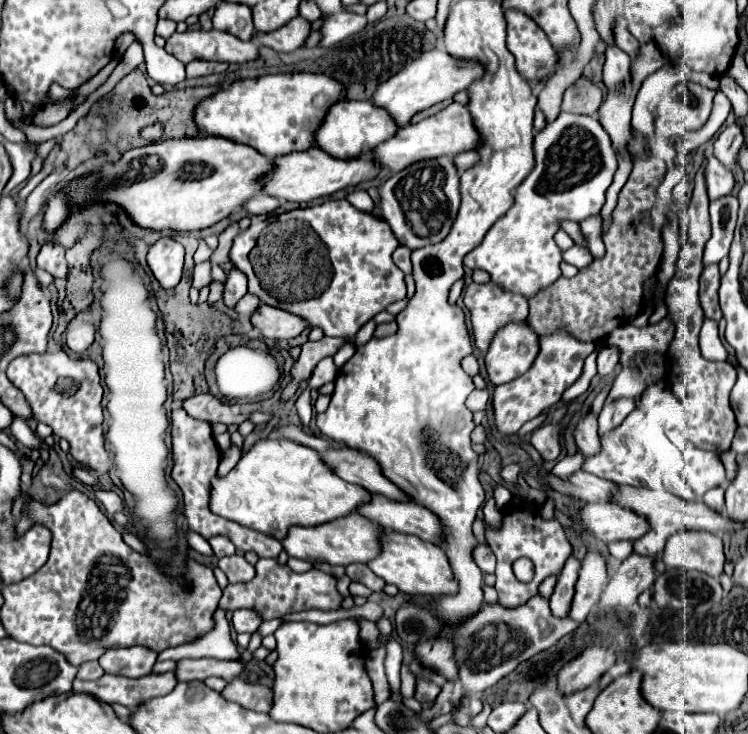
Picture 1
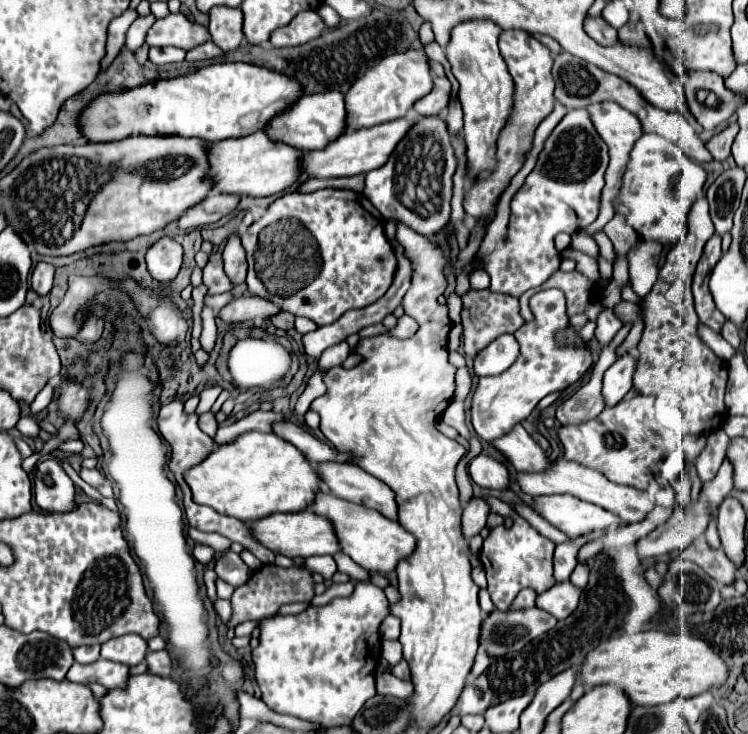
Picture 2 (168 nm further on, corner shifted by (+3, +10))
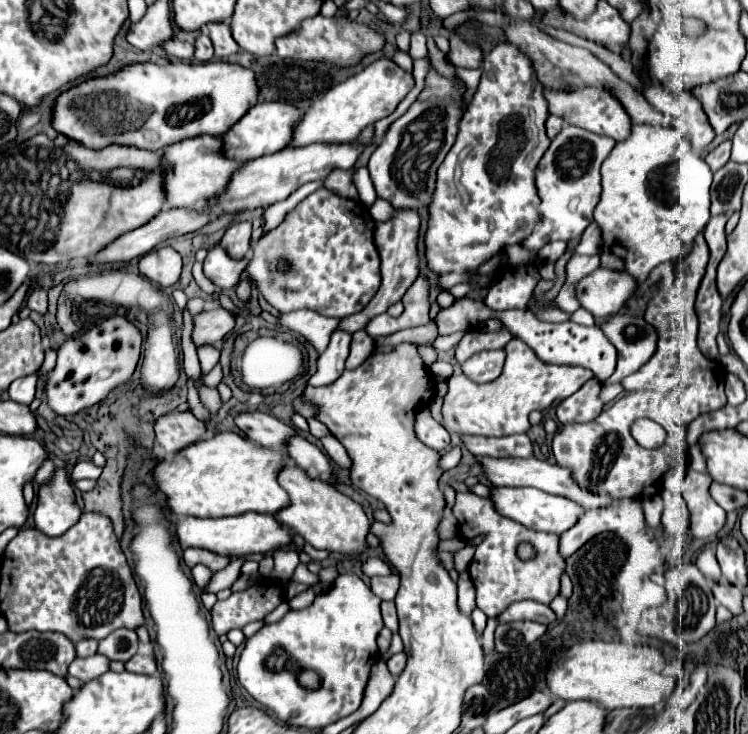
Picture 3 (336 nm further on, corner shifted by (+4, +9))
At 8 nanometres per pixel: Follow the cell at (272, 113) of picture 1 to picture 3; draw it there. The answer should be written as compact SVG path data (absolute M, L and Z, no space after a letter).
M134 62L110 76L88 78L64 90L52 106L56 132L92 150L110 144L142 150L162 150L196 134L224 134L248 106L258 100L254 72L230 62Z

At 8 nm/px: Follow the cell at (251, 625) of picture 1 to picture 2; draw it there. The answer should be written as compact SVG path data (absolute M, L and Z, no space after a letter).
M215 599L213 603L215 603L215 611L219 613L221 621L227 625L227 623L231 621L231 617L233 617L233 607L231 607L231 601L229 601L229 599L227 599L227 601L223 601L223 599Z

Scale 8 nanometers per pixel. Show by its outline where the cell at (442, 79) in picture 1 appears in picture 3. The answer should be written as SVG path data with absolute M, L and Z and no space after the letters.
M380 58L366 66L362 72L350 76L346 82L340 82L338 86L330 88L322 98L318 98L306 114L296 122L290 148L302 148L314 142L322 144L350 144L358 138L358 134L374 124L376 120L386 118L392 114L398 106L398 102L412 90L414 78L412 74L406 74L402 68L398 68L392 60Z

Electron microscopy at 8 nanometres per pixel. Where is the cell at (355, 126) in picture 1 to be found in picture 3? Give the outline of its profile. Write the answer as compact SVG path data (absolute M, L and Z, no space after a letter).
M258 102L254 104L228 132L220 134L222 140L222 154L236 162L250 162L254 158L260 158L262 154L274 154L276 150L282 150L288 146L288 138L292 138L292 124L296 124L296 118L304 114L296 110L294 106L288 106L286 102Z

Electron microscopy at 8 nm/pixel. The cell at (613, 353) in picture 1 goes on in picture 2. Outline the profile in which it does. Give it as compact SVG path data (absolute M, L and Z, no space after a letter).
M605 309L599 317L597 317L597 329L595 329L595 339L599 341L601 347L609 345L615 337L615 333L623 327L623 323L611 313L611 309Z

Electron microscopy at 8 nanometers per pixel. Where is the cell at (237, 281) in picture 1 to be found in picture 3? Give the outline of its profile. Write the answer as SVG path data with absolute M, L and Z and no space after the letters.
M236 222L228 226L220 246L224 246L224 250L232 254L232 258L244 258L244 254L248 254L250 250L250 234L252 234L252 222Z

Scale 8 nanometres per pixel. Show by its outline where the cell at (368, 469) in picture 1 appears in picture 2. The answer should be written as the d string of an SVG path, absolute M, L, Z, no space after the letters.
M291 421L277 423L275 433L283 439L289 439L289 443L293 443L307 457L307 461L311 465L319 465L319 463L327 463L327 461L331 461L331 463L351 463L353 461L351 453L331 449L331 445L327 445L325 441L317 439L315 435L297 427Z

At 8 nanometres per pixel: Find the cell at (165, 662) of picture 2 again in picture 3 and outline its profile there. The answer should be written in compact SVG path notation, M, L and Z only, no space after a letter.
M132 656L128 662L124 662L124 668L134 674L156 674L156 660L154 658L144 658L144 656Z

